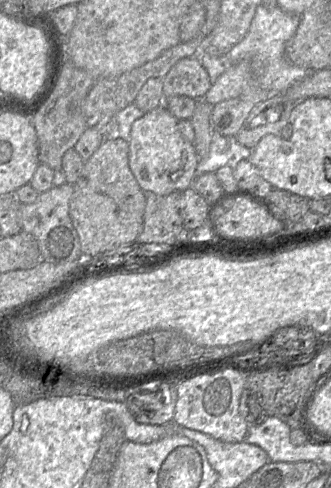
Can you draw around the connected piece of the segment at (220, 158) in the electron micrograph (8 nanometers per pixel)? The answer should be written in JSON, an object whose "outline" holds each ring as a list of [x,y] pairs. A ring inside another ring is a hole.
{"outline":[[[213,132],[209,152],[199,158],[196,175],[216,172],[223,166],[234,169],[238,162],[249,159],[251,153],[252,149],[241,145],[234,136],[223,136]]]}

